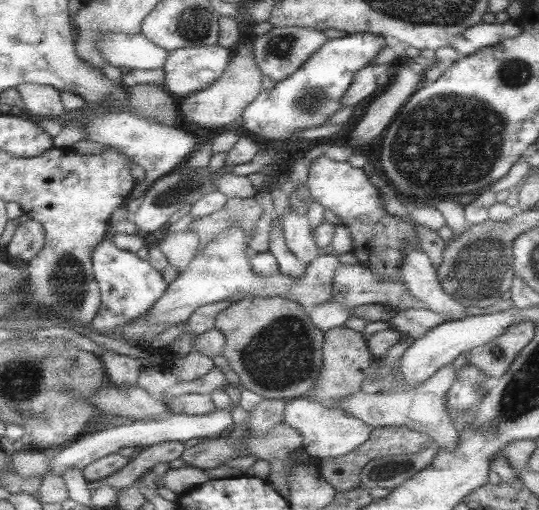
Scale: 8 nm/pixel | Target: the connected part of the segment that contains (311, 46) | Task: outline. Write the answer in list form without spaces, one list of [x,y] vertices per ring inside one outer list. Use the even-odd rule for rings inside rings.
[[[276,27],[269,30],[266,34],[257,36],[254,40],[253,51],[258,64],[258,70],[269,77],[275,84],[296,72],[303,63],[320,46],[328,40],[323,31],[316,29],[306,29],[302,27]]]

